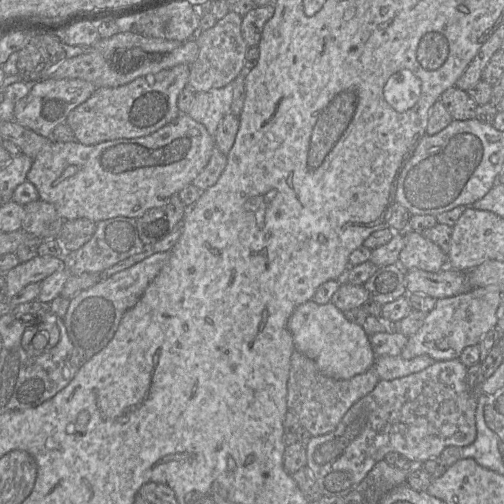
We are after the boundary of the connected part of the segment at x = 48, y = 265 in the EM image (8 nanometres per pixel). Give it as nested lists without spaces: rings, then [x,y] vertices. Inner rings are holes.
[[[36,256],[18,264],[5,273],[7,300],[11,299],[30,283],[41,283],[49,275],[67,268],[66,259],[53,256]]]

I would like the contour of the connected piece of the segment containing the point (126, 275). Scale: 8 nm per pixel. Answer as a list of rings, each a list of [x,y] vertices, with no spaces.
[[[171,251],[152,254],[135,265],[102,279],[71,299],[63,318],[66,330],[83,362],[100,352],[113,338],[123,315],[140,300],[149,284],[171,257]]]

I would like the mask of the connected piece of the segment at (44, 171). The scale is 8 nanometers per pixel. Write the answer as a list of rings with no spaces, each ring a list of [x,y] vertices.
[[[180,114],[174,121],[166,124],[157,131],[138,138],[119,138],[101,142],[95,145],[83,145],[77,141],[75,142],[56,142],[53,141],[50,145],[43,148],[38,155],[34,158],[31,168],[27,173],[26,181],[31,182],[38,190],[39,200],[52,204],[57,210],[58,214],[63,220],[74,220],[78,218],[86,218],[95,223],[115,218],[118,216],[129,218],[140,218],[147,210],[160,206],[167,202],[167,200],[178,193],[200,174],[206,167],[215,147],[214,137],[210,135],[205,126],[194,119],[188,114]]]

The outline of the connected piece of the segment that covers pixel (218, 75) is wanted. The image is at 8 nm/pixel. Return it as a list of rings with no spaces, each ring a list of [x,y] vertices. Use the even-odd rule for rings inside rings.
[[[229,11],[210,29],[198,31],[196,39],[199,53],[196,60],[189,66],[188,86],[195,92],[206,92],[210,89],[221,88],[231,83],[244,67],[248,45],[241,31],[243,17]]]

